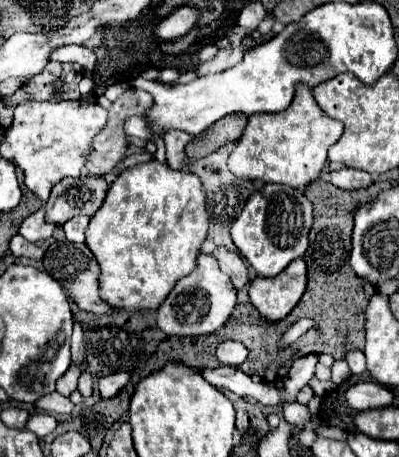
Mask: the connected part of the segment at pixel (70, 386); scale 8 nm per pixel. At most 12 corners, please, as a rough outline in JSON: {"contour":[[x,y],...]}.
{"contour":[[73,363],[57,381],[57,391],[69,395],[77,389],[81,369]]}

